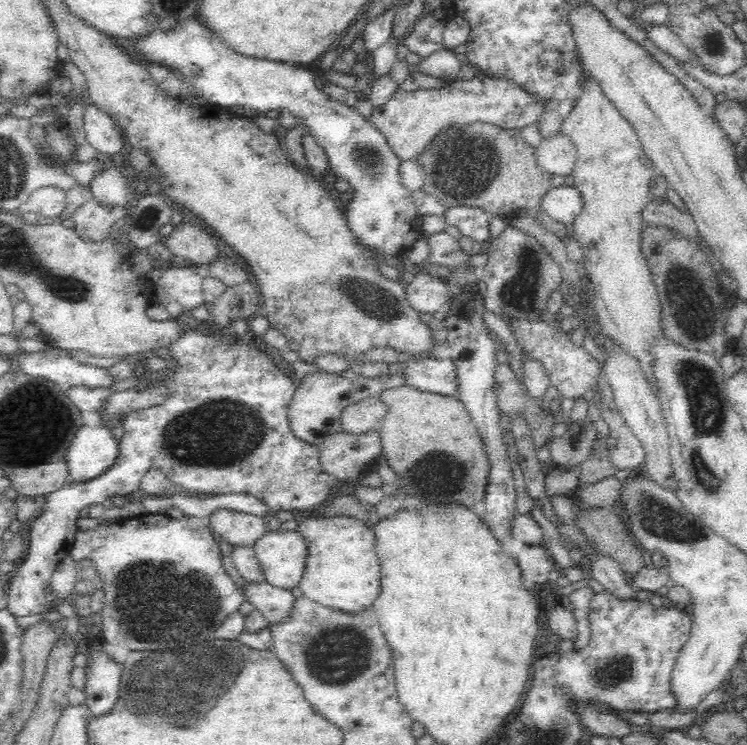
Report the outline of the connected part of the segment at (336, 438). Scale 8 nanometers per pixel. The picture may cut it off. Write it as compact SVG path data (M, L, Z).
M370 427L363 433L344 429L330 434L320 445L319 461L322 472L334 475L340 482L355 480L369 461L382 455L379 428Z

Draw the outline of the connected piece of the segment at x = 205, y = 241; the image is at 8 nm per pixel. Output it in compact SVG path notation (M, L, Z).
M182 222L162 240L174 256L189 260L194 267L214 262L220 254L220 236L196 224Z

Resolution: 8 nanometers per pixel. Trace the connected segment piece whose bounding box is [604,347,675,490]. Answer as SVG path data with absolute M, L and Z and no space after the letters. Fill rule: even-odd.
M606 347L604 365L606 365L606 377L610 381L612 394L622 418L646 449L646 460L642 465L642 472L660 486L673 490L675 481L671 478L666 421L651 385L647 384L646 378L643 377L642 369L639 368L637 360L624 354L621 350Z

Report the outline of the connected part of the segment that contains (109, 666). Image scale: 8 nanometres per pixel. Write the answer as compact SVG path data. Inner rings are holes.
M94 652L94 664L86 670L88 686L84 688L85 702L93 717L104 716L114 708L120 693L120 666Z

